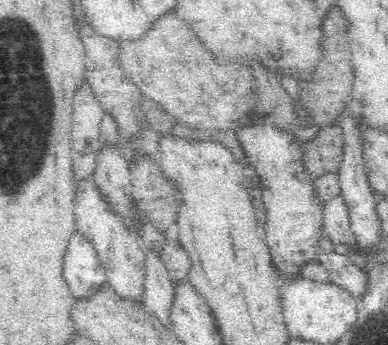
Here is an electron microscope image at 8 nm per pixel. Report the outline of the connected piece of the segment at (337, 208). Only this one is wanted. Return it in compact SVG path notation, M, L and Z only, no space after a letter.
M341 196L330 201L322 210L322 236L327 238L332 246L354 248L357 247L357 242L346 212Z

